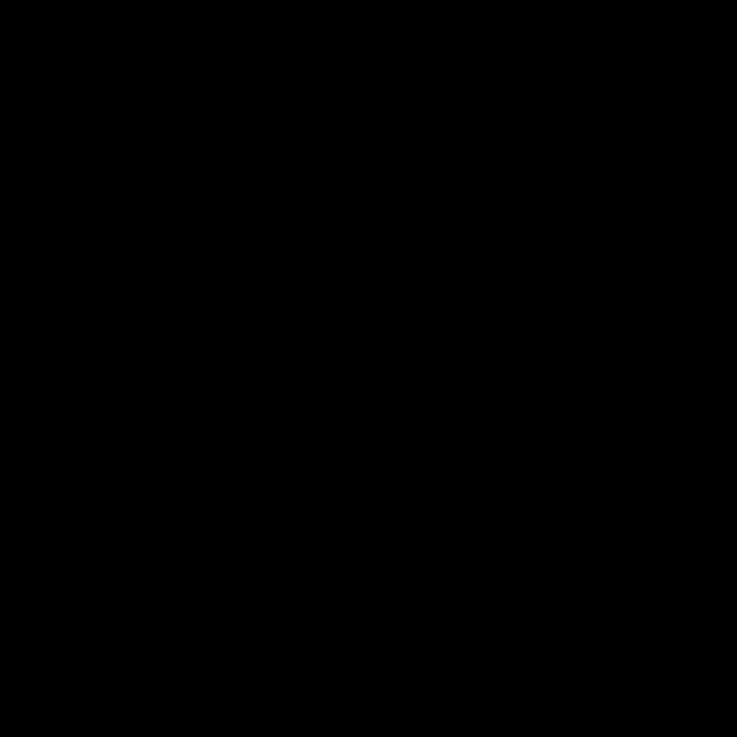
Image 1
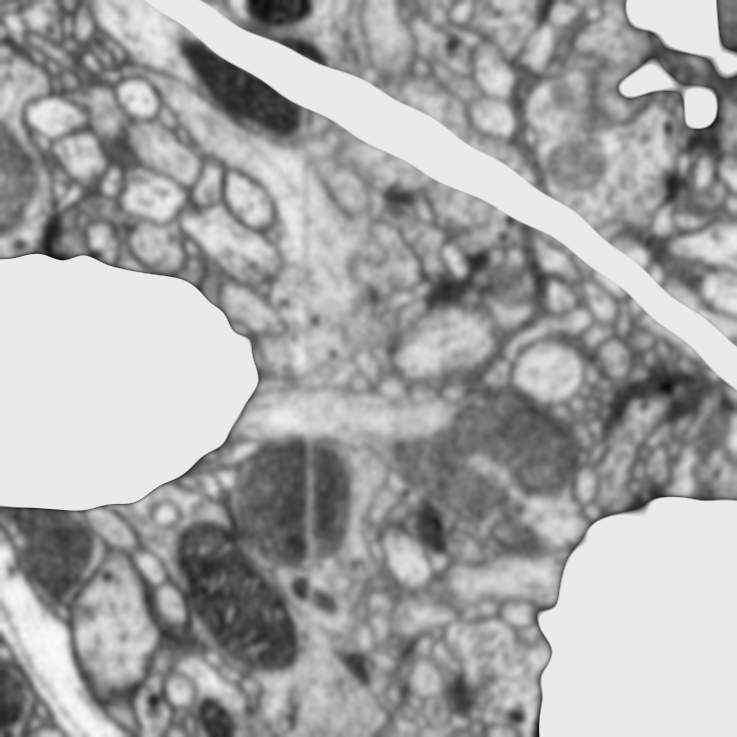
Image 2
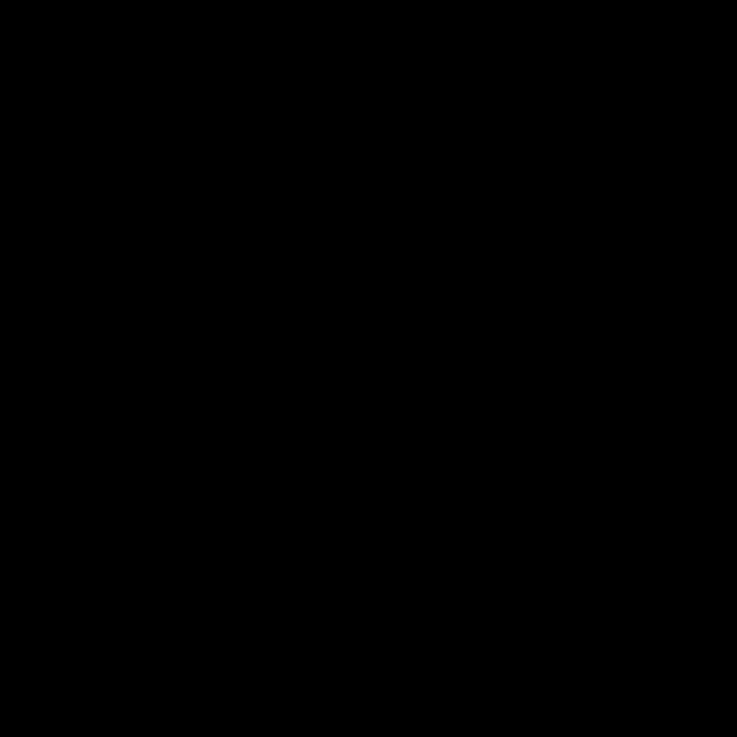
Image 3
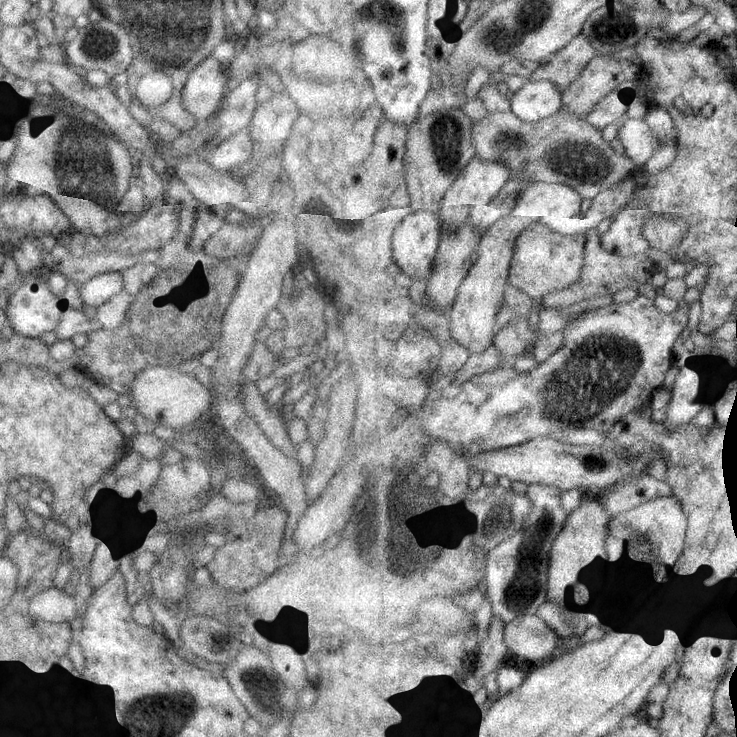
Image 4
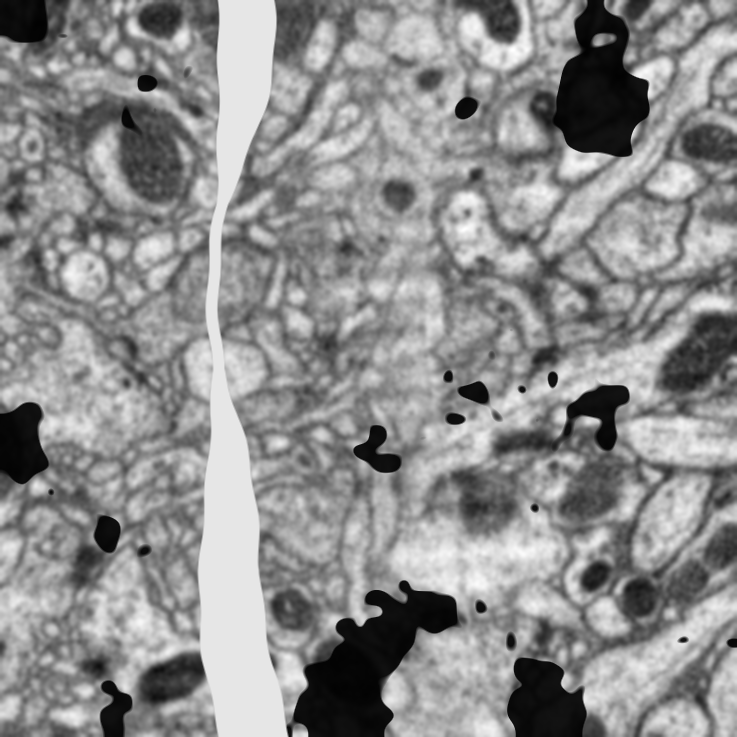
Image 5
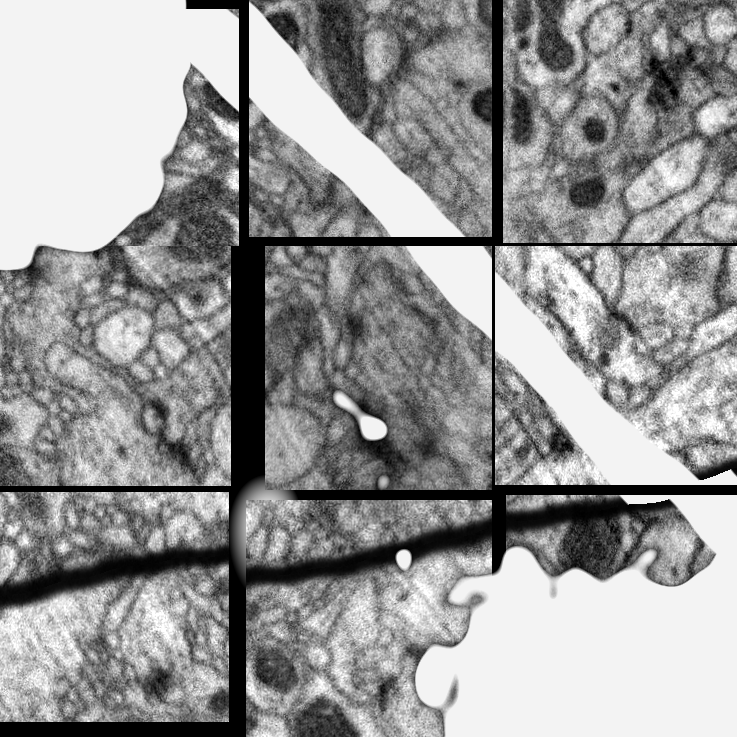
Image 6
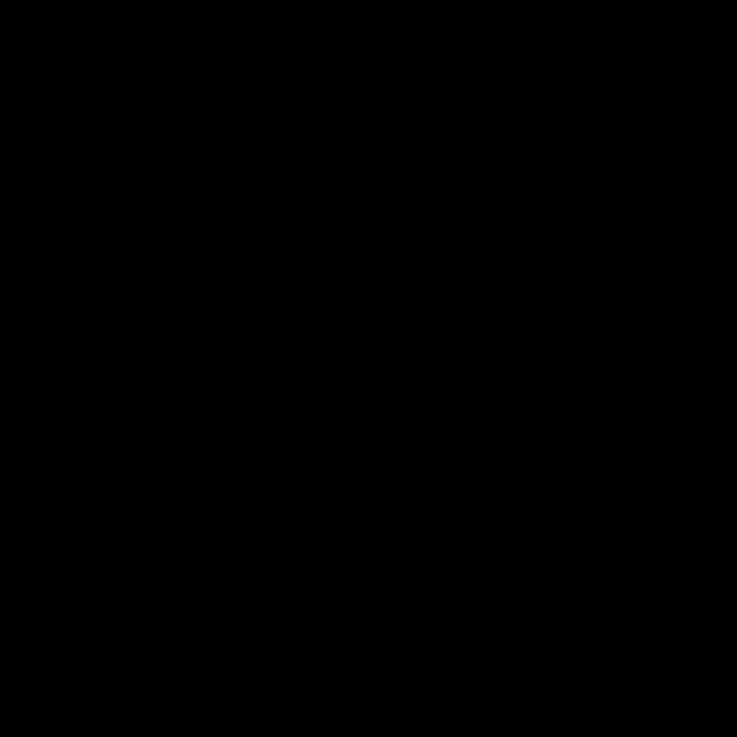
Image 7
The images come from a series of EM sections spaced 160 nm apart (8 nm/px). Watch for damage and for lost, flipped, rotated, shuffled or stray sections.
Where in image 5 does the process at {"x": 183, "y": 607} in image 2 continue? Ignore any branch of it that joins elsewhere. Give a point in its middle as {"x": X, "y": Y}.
{"x": 605, "y": 616}

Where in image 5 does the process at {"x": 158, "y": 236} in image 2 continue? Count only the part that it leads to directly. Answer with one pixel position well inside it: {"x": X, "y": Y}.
{"x": 642, "y": 235}

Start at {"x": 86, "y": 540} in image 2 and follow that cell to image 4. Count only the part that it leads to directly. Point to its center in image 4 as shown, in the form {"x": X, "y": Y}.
{"x": 645, "y": 545}

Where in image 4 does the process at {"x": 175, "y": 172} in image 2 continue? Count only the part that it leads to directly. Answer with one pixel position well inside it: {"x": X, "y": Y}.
{"x": 567, "y": 150}

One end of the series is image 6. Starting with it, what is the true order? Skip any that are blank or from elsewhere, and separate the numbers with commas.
6, 5, 4, 2

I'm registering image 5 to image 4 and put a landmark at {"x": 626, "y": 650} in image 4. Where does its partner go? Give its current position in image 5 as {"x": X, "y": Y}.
{"x": 686, "y": 626}

